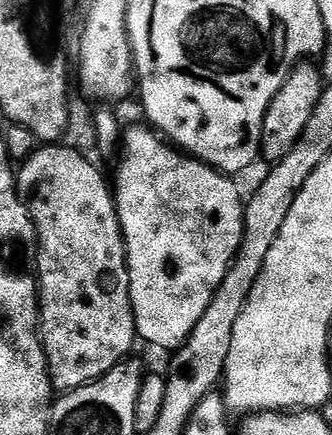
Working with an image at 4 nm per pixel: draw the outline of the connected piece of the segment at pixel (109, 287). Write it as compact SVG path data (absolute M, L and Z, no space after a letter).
M43 144L35 153L22 163L17 170L17 180L22 184L23 191L31 194L29 208L31 218L35 222L36 234L39 237L39 254L37 265L38 300L39 300L39 333L43 344L43 351L47 357L47 371L51 377L51 385L56 391L66 392L87 386L105 376L118 362L124 361L127 354L137 343L135 333L135 313L131 307L131 289L129 288L129 272L127 271L127 246L123 242L123 229L119 223L119 213L115 207L115 195L112 187L103 179L103 174L90 162L86 153L64 144Z

